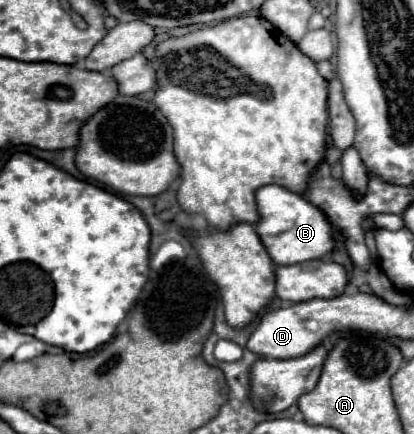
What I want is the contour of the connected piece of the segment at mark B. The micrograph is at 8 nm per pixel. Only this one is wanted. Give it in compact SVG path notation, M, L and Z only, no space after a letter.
M266 185L256 191L260 221L258 235L276 265L296 265L312 259L324 259L334 249L332 223L322 209L312 205L306 197L292 193L280 185Z

